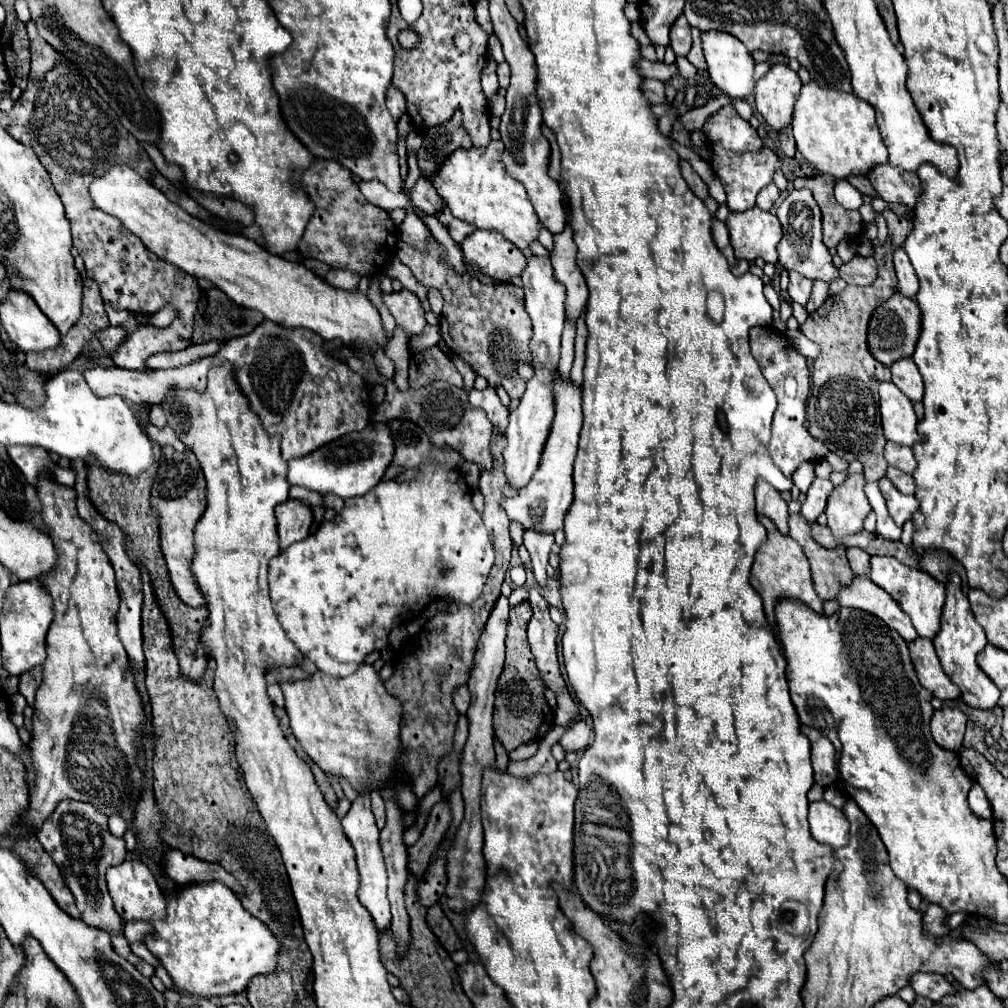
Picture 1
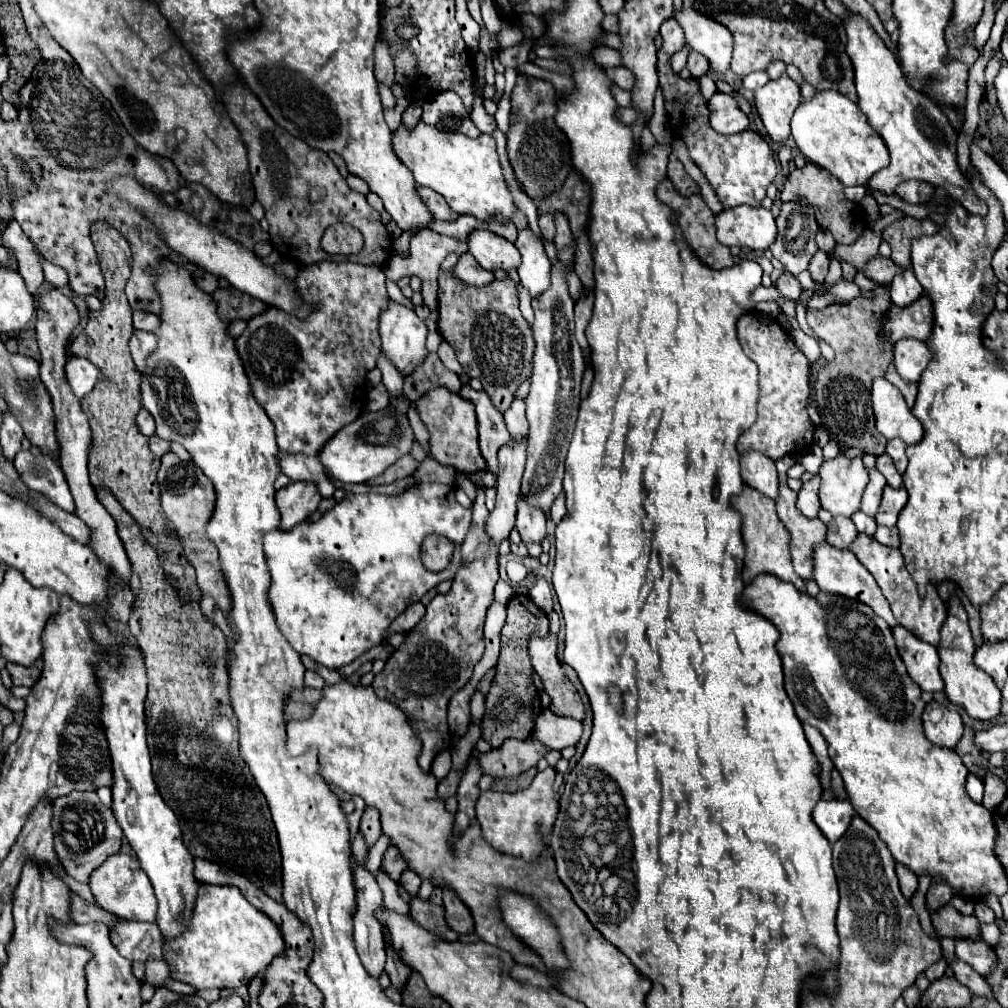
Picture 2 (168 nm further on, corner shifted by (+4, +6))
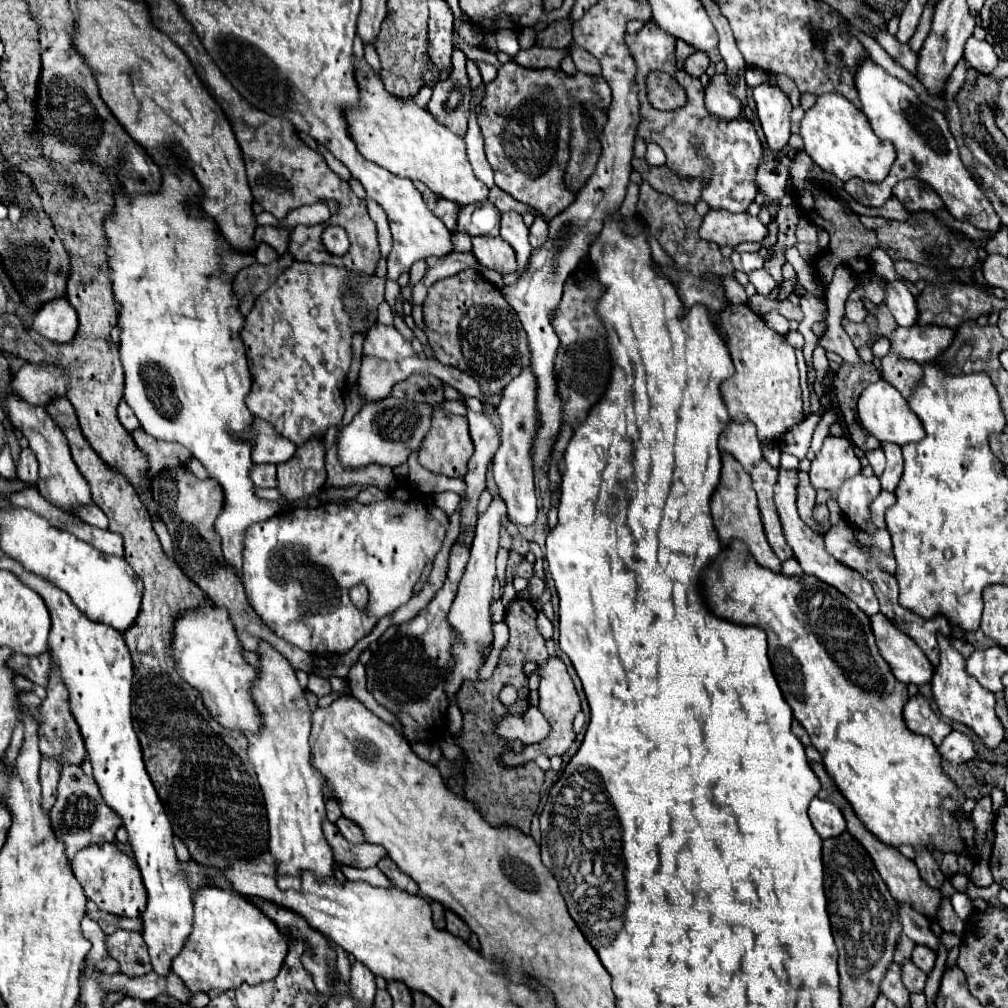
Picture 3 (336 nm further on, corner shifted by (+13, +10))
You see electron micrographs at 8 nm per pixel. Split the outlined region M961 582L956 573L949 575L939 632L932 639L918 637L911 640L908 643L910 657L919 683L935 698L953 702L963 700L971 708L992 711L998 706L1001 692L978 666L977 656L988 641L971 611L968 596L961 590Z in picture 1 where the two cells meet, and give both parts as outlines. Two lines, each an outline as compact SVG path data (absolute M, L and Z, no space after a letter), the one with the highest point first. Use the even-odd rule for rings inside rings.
M956 573L949 575L949 581L945 584L946 598L941 616L941 626L935 637L932 637L932 642L943 671L947 674L948 679L955 684L955 687L960 689L959 700L963 700L971 708L992 711L998 706L1001 692L997 685L992 683L991 678L978 666L977 656L985 649L988 641L983 627L979 625L974 612L971 611L968 596L961 590L961 582Z
M918 637L908 643L911 661L919 683L939 700L957 702L960 689L948 679L941 667L932 639Z

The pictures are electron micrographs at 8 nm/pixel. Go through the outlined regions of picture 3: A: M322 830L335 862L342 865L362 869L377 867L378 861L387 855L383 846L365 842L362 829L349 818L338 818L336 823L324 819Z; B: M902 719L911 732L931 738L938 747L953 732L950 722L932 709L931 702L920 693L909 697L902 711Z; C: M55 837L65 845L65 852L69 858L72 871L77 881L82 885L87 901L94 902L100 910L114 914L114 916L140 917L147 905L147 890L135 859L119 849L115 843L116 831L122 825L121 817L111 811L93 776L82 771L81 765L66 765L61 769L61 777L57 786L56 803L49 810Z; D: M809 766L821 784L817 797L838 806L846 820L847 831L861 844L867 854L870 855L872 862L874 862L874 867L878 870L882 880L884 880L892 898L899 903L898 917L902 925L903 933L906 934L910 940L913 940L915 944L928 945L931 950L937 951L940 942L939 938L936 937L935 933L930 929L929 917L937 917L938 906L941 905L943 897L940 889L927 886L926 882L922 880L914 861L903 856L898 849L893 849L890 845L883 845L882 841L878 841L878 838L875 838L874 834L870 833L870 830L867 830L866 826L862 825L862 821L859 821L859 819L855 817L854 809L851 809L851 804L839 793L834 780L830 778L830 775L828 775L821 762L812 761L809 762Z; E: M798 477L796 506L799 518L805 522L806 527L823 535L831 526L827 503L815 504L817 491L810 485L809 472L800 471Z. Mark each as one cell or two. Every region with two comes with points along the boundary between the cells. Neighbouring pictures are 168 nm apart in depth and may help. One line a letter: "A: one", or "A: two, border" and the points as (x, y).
A: two, border (335, 823), (338, 831), (348, 841), (354, 844), (364, 842)
B: one
C: two, border (114, 843), (103, 841), (85, 845), (69, 859)
D: two, border (899, 904), (910, 904), (928, 917)
E: two, border (815, 504), (812, 514), (824, 531)

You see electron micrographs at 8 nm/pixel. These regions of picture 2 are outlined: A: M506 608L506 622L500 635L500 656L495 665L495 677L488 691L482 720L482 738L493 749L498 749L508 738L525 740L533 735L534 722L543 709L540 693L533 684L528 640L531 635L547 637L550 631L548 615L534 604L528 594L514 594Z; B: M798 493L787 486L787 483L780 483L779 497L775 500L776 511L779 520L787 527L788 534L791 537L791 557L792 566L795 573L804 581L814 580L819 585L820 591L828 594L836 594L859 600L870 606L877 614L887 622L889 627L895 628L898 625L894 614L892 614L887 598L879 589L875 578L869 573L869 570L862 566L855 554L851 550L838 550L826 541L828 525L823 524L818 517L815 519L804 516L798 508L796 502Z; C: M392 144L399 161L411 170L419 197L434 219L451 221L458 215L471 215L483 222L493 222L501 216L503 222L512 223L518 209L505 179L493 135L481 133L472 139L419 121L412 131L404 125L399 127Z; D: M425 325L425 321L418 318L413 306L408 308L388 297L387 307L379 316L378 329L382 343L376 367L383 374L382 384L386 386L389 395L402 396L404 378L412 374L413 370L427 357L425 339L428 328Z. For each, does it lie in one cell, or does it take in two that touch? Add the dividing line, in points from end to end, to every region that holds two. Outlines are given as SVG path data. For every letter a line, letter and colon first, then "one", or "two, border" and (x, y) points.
A: one
B: two, border (825, 541), (822, 541), (813, 552), (814, 578)
C: two, border (416, 185), (420, 184), (434, 189), (457, 215)
D: two, border (381, 351), (393, 364), (406, 376)

